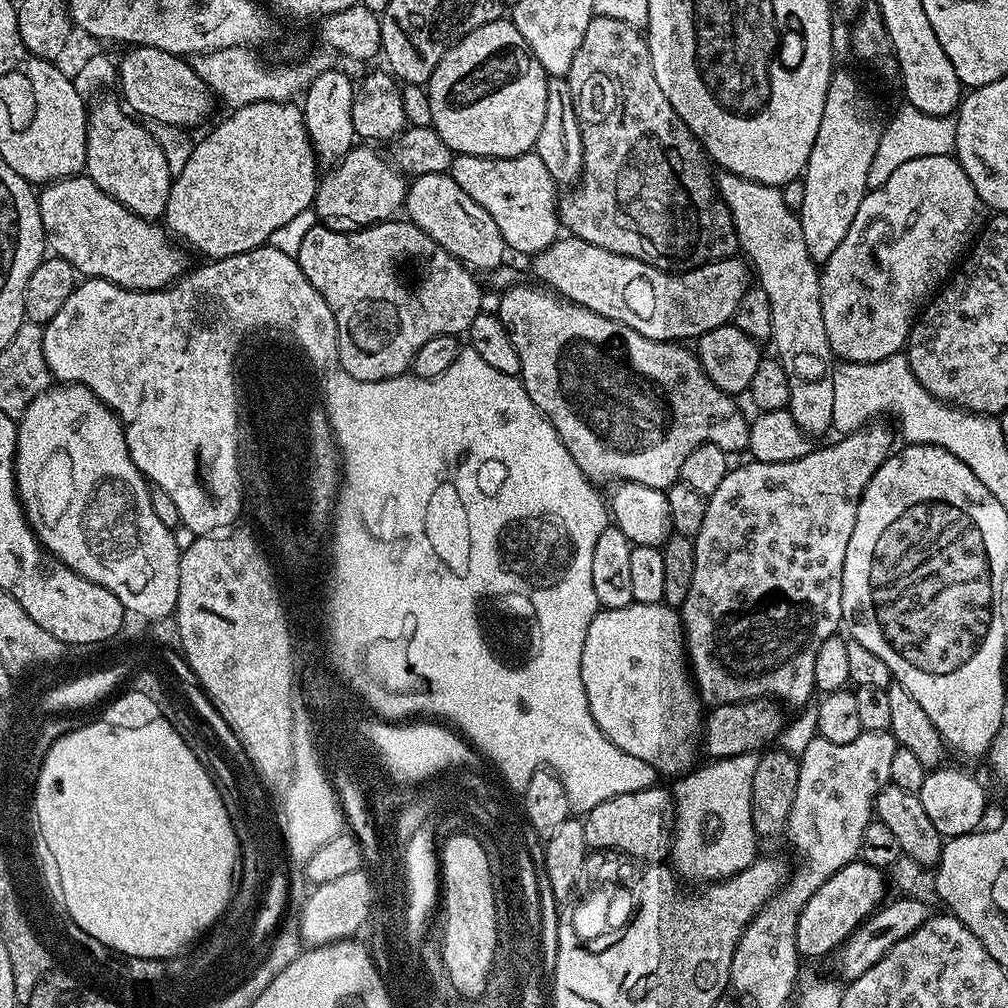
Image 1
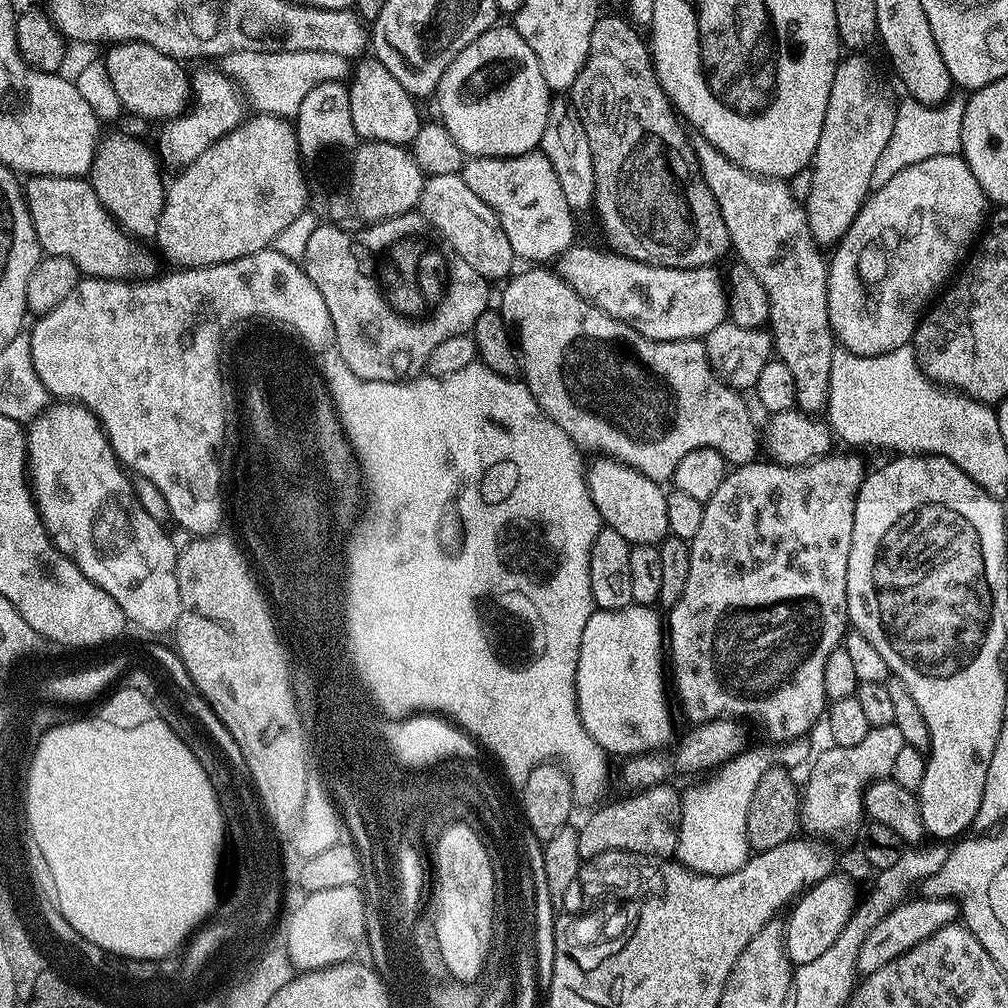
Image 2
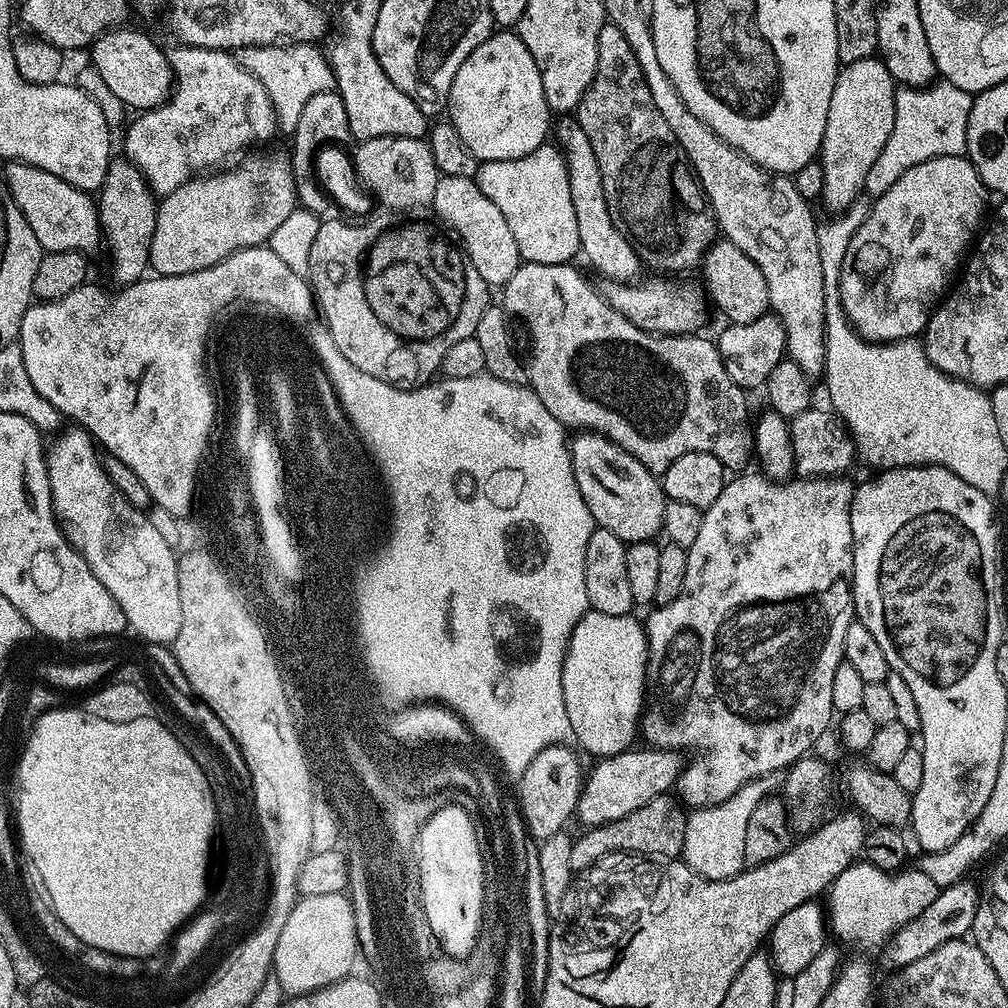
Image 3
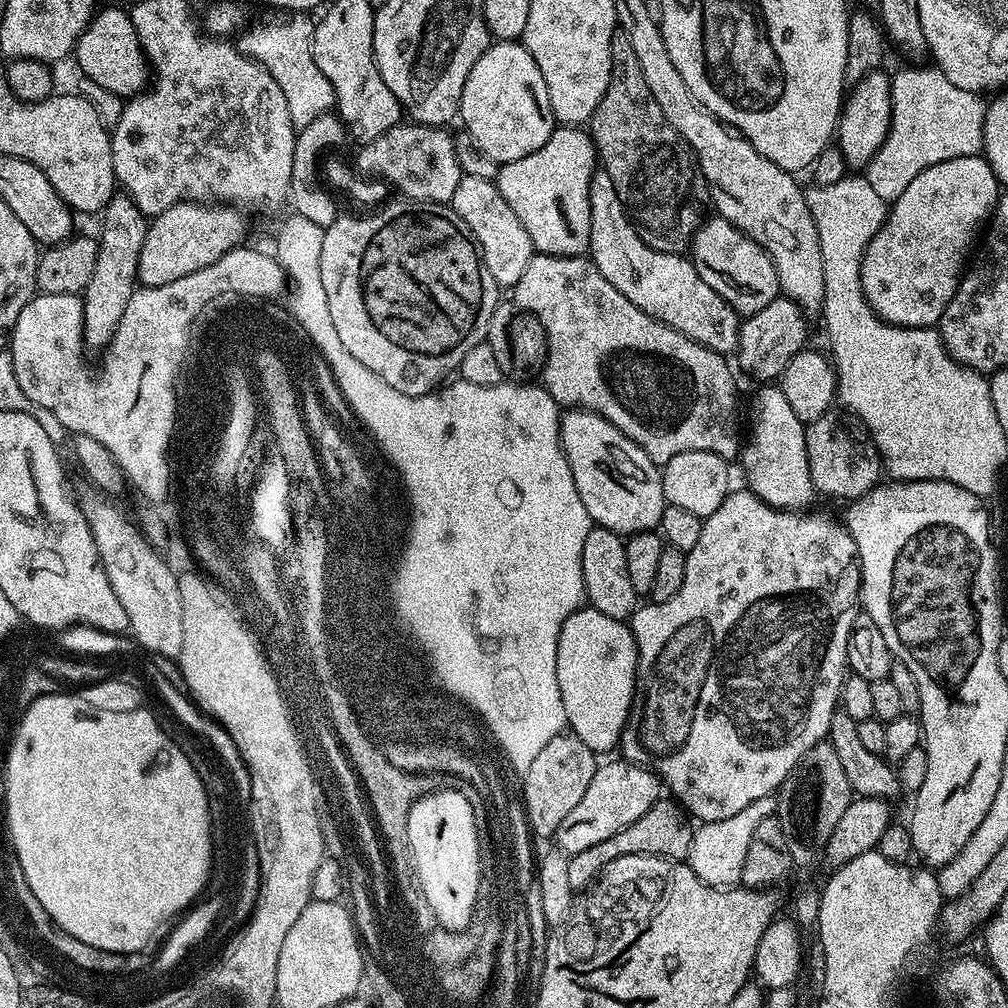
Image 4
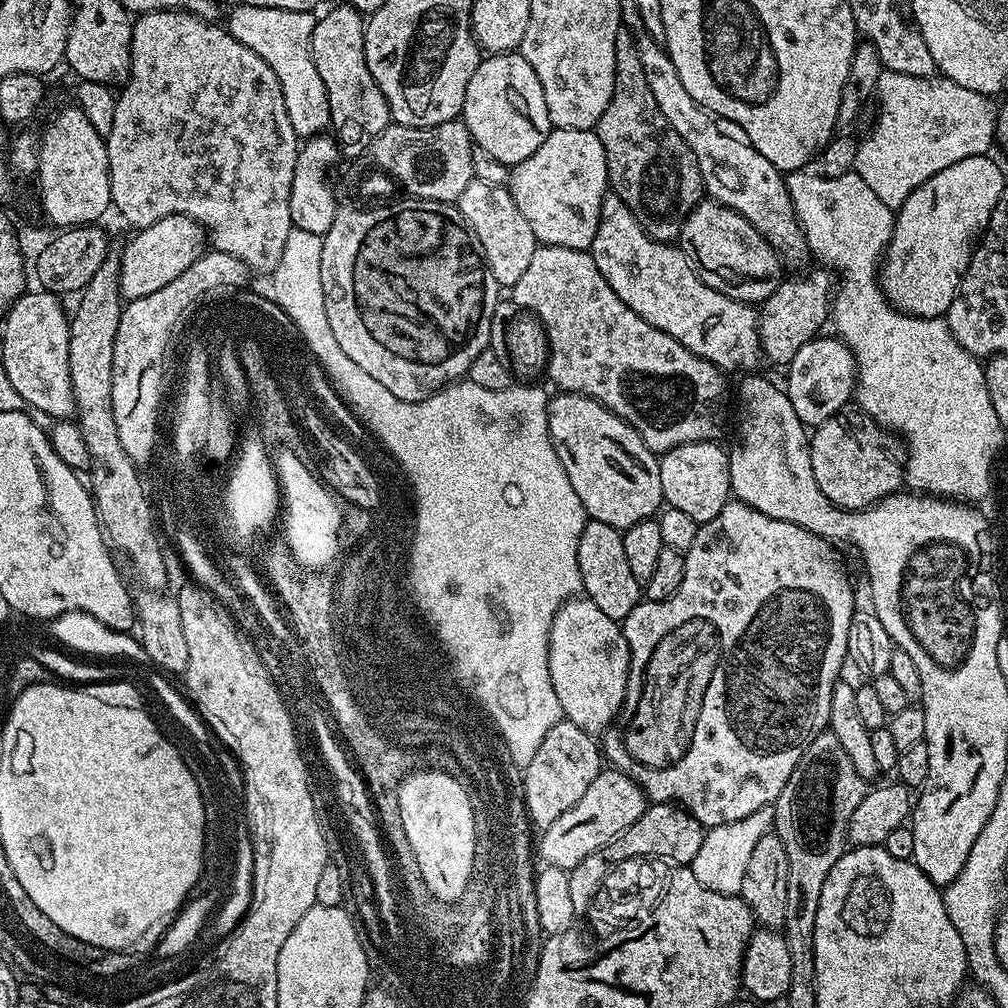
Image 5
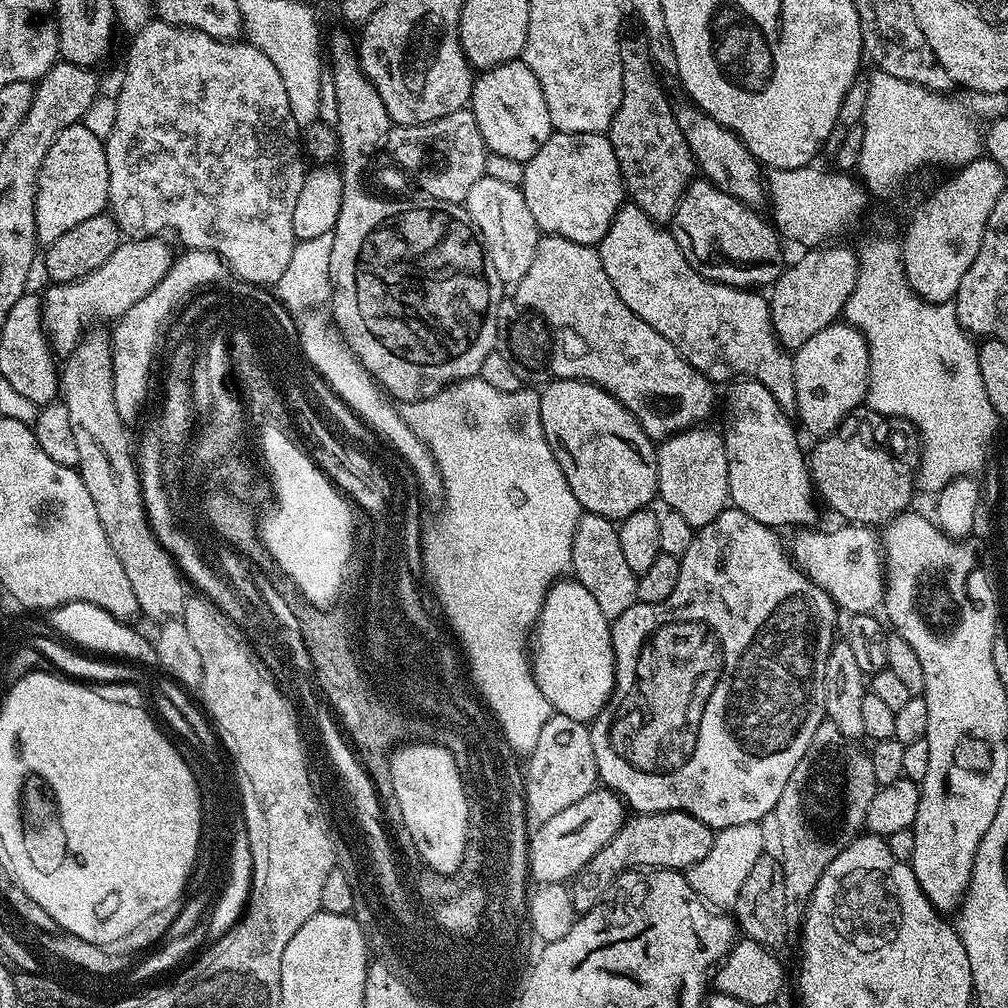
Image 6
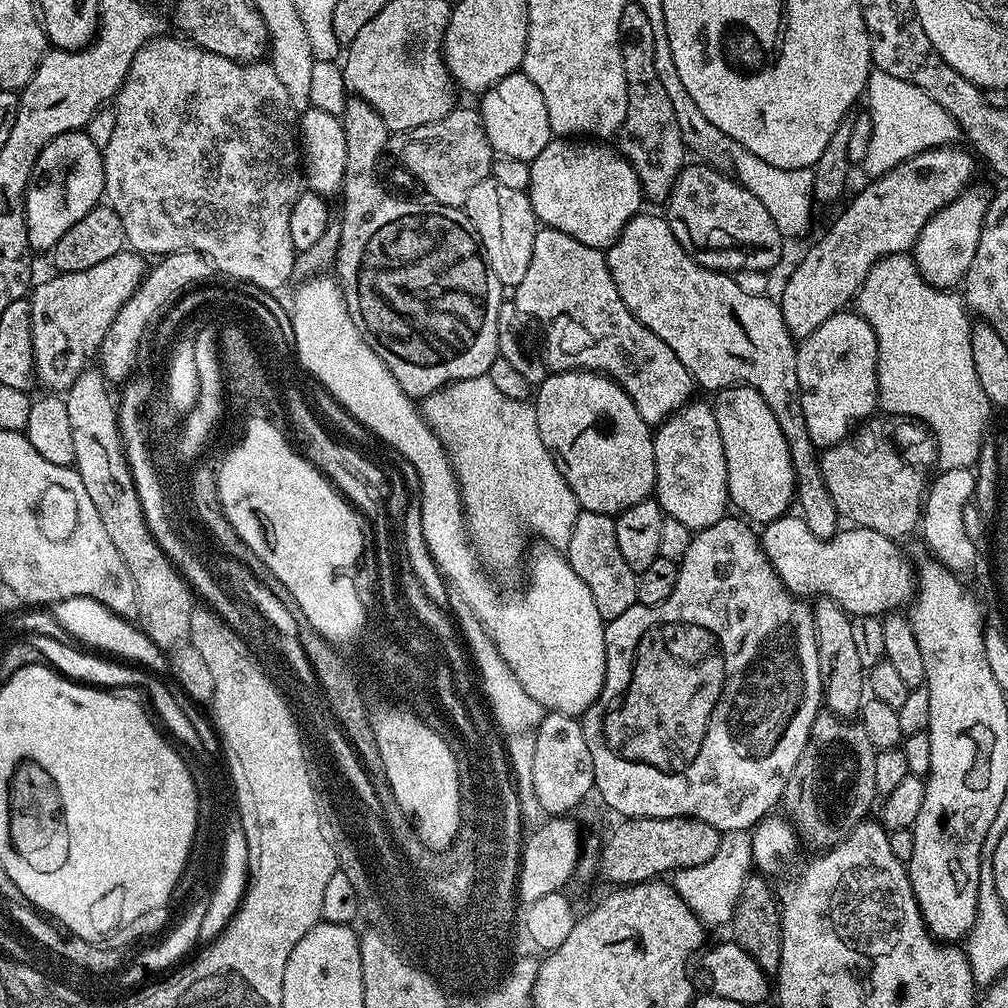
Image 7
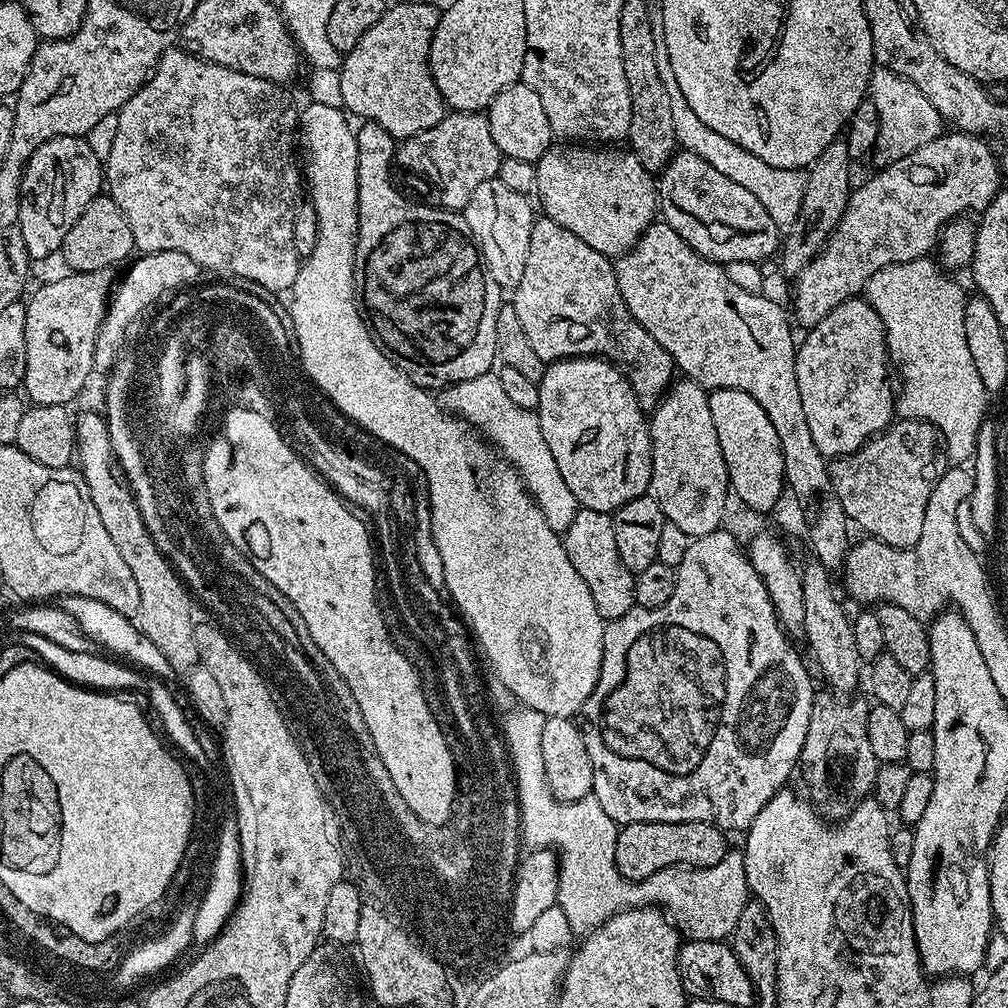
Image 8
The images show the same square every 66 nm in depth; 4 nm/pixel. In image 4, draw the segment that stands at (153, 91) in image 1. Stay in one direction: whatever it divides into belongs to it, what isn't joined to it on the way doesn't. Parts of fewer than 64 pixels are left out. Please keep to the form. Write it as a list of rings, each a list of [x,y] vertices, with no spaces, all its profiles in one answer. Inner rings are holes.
[[[101,7],[86,30],[76,39],[74,61],[80,67],[80,76],[98,82],[110,94],[131,98],[144,91],[150,80],[150,65],[134,30],[134,22],[127,11],[120,8]]]

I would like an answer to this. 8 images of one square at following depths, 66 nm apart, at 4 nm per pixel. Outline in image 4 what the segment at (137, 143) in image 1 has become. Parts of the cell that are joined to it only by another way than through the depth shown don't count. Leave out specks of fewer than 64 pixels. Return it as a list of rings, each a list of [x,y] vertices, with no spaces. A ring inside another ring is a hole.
[[[126,194],[113,195],[105,206],[100,220],[98,235],[98,258],[94,262],[94,274],[82,293],[84,302],[84,347],[103,350],[114,336],[118,322],[138,287],[136,270],[142,252],[142,242],[146,242],[149,217],[138,210],[138,206]]]

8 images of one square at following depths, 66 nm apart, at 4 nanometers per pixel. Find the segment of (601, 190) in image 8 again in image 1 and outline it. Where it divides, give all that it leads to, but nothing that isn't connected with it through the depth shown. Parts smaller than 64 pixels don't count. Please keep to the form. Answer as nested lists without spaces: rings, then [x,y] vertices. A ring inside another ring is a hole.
[[[535,151],[524,152],[521,156],[507,158],[493,158],[490,156],[461,156],[453,155],[450,175],[494,222],[498,222],[498,230],[502,230],[502,238],[509,249],[516,252],[535,254],[546,250],[561,235],[562,225],[558,215],[558,185],[552,179],[550,170],[542,163],[542,158],[536,156]]]

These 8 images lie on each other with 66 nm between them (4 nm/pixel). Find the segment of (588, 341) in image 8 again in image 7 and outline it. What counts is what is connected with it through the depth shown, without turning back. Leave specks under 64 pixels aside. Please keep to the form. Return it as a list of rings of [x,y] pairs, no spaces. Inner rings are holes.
[[[537,227],[534,254],[530,254],[530,270],[526,270],[522,282],[515,288],[514,299],[521,317],[533,316],[548,324],[544,328],[542,359],[552,372],[604,373],[630,394],[630,402],[634,402],[638,414],[642,414],[649,426],[663,424],[693,399],[694,381],[690,370],[678,362],[674,350],[670,350],[658,334],[646,330],[646,326],[626,310],[626,302],[622,302],[618,286],[614,286],[614,278],[608,269],[608,257],[601,249],[586,246],[556,228]]]

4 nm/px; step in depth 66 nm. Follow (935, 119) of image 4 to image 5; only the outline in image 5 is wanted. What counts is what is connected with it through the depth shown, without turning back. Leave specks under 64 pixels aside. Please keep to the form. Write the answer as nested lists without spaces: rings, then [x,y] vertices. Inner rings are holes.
[[[885,70],[878,78],[875,99],[880,100],[880,113],[868,137],[856,145],[854,171],[887,208],[899,210],[909,194],[922,186],[926,178],[934,178],[938,170],[946,170],[946,166],[954,166],[954,162],[962,162],[962,158],[986,156],[993,151],[998,104],[992,96],[983,96],[978,90],[966,90],[966,86],[958,86],[958,82],[939,74],[915,76]]]

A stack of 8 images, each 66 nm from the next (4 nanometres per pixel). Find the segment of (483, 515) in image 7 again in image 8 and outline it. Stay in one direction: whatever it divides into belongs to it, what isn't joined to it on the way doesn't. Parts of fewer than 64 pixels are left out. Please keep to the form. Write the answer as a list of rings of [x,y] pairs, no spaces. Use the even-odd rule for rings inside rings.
[[[495,371],[450,384],[439,393],[438,399],[452,415],[459,416],[467,424],[471,424],[481,436],[491,441],[497,453],[522,478],[524,489],[528,491],[538,510],[542,510],[546,522],[550,522],[555,532],[564,533],[570,522],[574,522],[578,505],[574,494],[570,494],[570,486],[566,486],[566,481],[558,470],[558,462],[554,462],[554,454],[550,454],[550,446],[546,446],[546,437],[542,435],[542,426],[535,411],[517,406],[502,391],[502,382]]]

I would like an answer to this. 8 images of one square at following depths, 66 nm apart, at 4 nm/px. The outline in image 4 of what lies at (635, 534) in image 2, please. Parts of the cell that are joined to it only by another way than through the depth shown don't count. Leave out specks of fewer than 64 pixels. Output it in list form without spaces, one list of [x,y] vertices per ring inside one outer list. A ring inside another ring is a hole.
[[[582,408],[565,411],[560,417],[560,445],[570,462],[578,498],[586,506],[593,525],[617,532],[622,538],[635,532],[659,529],[662,510],[666,507],[662,490],[662,468],[653,462],[650,454],[642,450],[618,426],[606,422],[593,412]]]

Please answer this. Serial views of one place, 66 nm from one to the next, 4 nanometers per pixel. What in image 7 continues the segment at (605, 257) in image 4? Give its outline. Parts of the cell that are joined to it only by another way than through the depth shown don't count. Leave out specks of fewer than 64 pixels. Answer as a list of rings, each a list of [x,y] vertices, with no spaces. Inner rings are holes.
[[[647,210],[641,211],[634,218],[630,218],[630,222],[626,222],[622,234],[606,250],[606,255],[608,257],[608,269],[614,278],[614,286],[618,286],[618,294],[622,298],[622,302],[626,302],[626,310],[630,310],[630,314],[634,314],[634,318],[638,318],[638,322],[642,322],[642,326],[646,326],[646,330],[658,334],[658,338],[662,338],[662,342],[666,342],[666,346],[670,346],[670,350],[674,350],[674,354],[678,356],[678,362],[682,362],[682,366],[686,366],[686,370],[690,370],[693,381],[695,381],[699,387],[701,384],[704,388],[719,390],[721,388],[734,388],[737,384],[747,384],[750,388],[756,388],[758,394],[762,394],[766,406],[770,406],[770,410],[774,410],[774,418],[778,418],[778,426],[782,426],[782,434],[786,434],[786,442],[790,450],[790,462],[794,466],[794,474],[796,475],[796,495],[794,500],[798,508],[800,504],[800,509],[798,509],[799,515],[806,522],[810,534],[814,534],[819,540],[829,540],[830,537],[837,535],[838,529],[841,527],[839,524],[842,524],[842,517],[840,511],[834,506],[834,498],[830,498],[830,490],[826,490],[826,482],[820,473],[818,449],[814,446],[814,442],[810,442],[810,430],[806,430],[806,418],[802,414],[802,394],[798,386],[798,366],[796,365],[796,350],[798,344],[790,334],[790,330],[782,318],[782,310],[780,309],[779,303],[764,294],[759,296],[756,292],[748,293],[747,290],[736,281],[739,279],[733,278],[727,272],[715,272],[709,268],[703,268],[702,265],[680,245],[678,238],[674,238],[674,230],[670,230],[667,219],[665,219],[663,215],[651,216]]]

